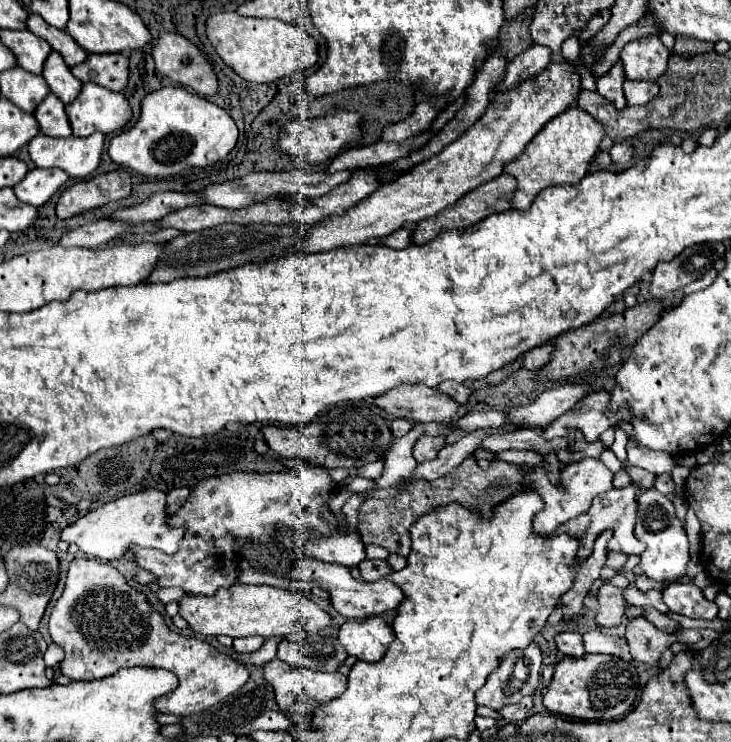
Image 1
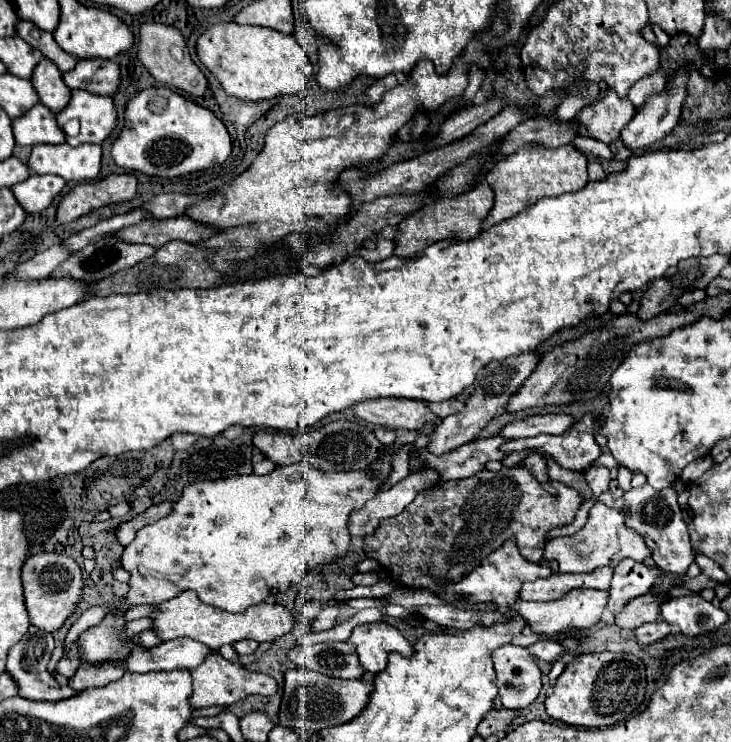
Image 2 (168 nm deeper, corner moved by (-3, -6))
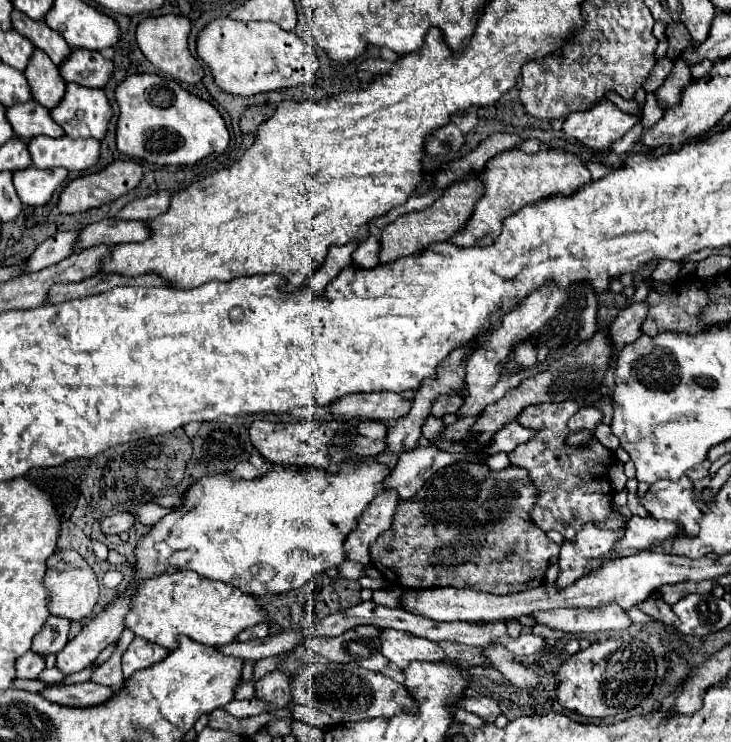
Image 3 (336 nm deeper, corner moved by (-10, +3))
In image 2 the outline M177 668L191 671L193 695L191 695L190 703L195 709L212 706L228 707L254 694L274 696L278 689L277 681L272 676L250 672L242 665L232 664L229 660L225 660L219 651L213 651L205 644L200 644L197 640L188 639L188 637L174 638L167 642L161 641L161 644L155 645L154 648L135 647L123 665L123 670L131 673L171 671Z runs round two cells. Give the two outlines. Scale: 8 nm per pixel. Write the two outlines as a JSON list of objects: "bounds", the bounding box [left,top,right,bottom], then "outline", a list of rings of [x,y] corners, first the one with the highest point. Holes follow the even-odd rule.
[{"bounds":[123,637,213,673],"outline":[[[188,637],[174,638],[154,648],[135,647],[127,656],[123,670],[131,673],[151,671],[171,671],[177,668],[194,670],[203,665],[203,661],[213,654],[213,650]]]},{"bounds":[190,651,277,709],"outline":[[[213,651],[203,665],[191,670],[193,695],[190,703],[195,709],[212,706],[231,706],[246,696],[259,694],[262,696],[274,696],[277,692],[277,681],[272,676],[264,673],[250,672],[248,668],[232,664],[225,660],[219,651]]]}]

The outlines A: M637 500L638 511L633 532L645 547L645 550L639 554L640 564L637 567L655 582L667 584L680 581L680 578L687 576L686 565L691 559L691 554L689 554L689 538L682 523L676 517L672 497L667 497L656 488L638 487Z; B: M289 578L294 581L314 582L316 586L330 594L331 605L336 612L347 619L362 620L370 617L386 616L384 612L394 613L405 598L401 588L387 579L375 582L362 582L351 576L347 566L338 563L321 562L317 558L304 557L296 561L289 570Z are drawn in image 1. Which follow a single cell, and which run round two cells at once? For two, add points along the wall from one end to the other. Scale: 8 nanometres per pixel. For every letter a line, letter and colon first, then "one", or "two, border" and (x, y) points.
A: one
B: one

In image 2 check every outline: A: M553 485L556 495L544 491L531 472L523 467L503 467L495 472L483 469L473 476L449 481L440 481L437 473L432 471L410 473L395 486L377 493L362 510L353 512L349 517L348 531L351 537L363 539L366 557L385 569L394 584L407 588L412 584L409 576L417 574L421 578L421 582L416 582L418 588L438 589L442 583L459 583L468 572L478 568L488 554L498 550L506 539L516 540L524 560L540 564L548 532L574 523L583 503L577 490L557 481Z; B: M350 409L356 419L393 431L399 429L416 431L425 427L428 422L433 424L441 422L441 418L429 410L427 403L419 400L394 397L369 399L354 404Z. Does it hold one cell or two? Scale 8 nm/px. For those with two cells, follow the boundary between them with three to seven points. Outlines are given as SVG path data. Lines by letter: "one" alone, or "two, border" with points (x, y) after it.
A: two, border (440, 481), (420, 491), (397, 515), (386, 517), (373, 533), (366, 535), (363, 539)
B: one

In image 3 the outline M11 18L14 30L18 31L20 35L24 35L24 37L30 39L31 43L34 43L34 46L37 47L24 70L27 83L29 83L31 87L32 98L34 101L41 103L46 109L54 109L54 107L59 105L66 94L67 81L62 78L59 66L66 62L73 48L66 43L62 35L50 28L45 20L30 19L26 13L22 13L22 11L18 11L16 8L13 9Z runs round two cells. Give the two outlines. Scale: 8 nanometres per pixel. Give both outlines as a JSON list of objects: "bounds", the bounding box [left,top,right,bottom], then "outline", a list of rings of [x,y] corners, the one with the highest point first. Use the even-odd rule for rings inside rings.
[{"bounds":[11,8,73,66],"outline":[[[16,8],[13,9],[11,18],[14,30],[30,39],[37,49],[46,52],[56,66],[66,62],[71,55],[73,48],[66,43],[62,35],[50,28],[45,20],[30,19],[26,13],[22,13]]]},{"bounds":[24,49,67,110],"outline":[[[35,49],[24,74],[34,101],[49,110],[59,105],[66,94],[67,81],[62,78],[59,66],[50,60],[46,52]]]}]

